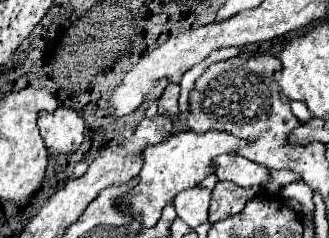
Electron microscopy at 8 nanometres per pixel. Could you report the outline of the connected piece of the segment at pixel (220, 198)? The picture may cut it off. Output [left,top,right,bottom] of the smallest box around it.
[209,182,259,222]

